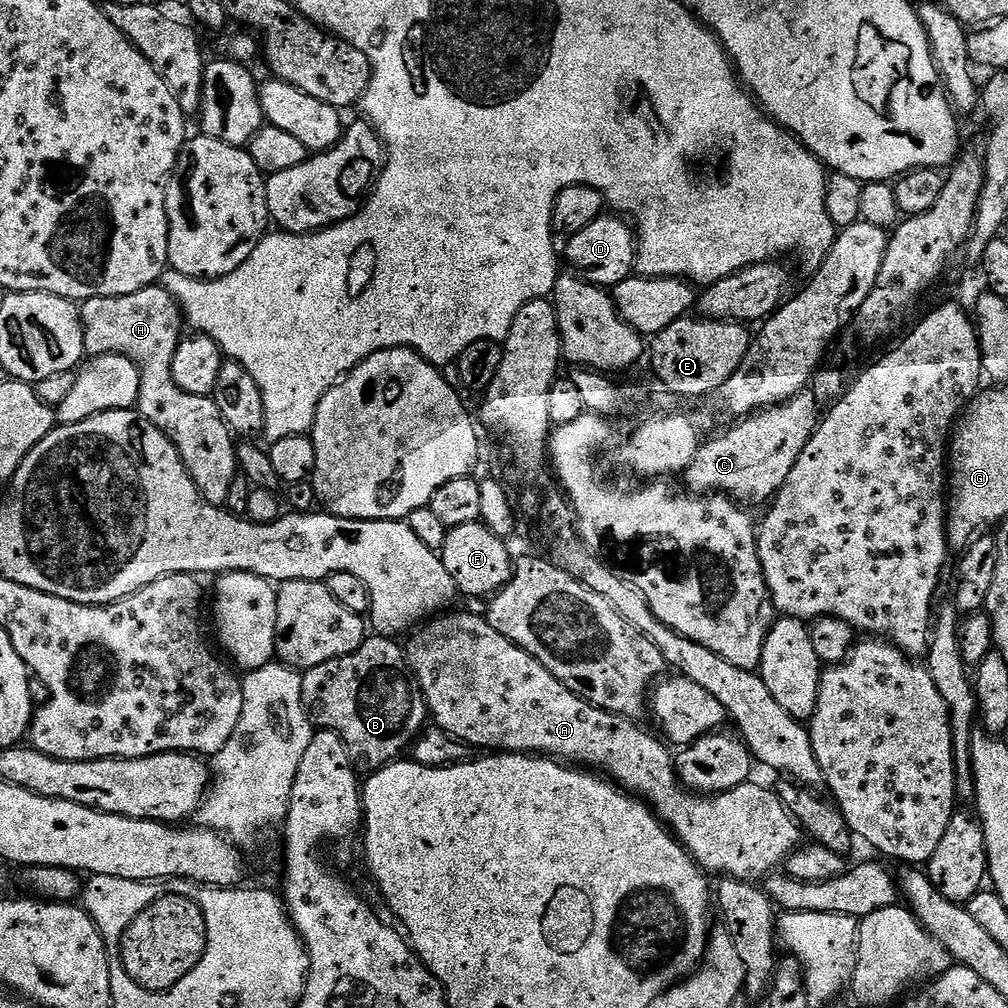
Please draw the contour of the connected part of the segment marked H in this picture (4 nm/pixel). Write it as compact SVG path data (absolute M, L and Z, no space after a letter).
M162 286L143 288L134 294L125 296L95 296L79 305L80 322L84 325L84 351L93 356L125 356L134 361L140 368L140 389L136 399L136 408L145 416L178 450L190 478L204 495L204 500L217 506L227 505L230 494L230 482L238 475L236 466L236 444L233 433L229 432L222 414L212 396L186 394L174 382L172 363L174 350L178 350L182 333L186 328L184 313L180 311L179 302Z

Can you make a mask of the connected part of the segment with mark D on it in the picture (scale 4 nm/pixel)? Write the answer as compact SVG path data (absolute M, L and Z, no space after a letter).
M616 214L599 216L586 230L567 237L562 256L568 259L573 273L588 284L597 284L599 288L611 290L618 282L633 275L636 266L636 234L633 225L627 219Z

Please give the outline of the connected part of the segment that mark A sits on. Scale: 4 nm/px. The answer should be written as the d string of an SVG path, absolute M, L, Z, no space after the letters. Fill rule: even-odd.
M472 612L444 615L448 614L437 615L417 627L407 637L409 640L406 643L409 669L420 686L435 727L446 730L473 749L484 748L480 750L491 750L496 754L539 754L584 770L609 772L604 774L611 777L625 793L644 801L656 819L680 841L698 867L713 877L716 875L716 878L763 881L783 865L791 852L801 847L801 826L784 808L771 787L763 788L760 784L749 782L734 790L715 794L689 792L676 777L676 762L673 753L668 753L669 745L655 731L647 732L636 725L639 723L635 719L616 716L566 690L566 686L562 686L562 682L558 682L558 678L554 678L554 674L550 674L538 658L526 654L526 650L510 642L510 638L498 634L498 630L494 630L483 615L475 616Z

